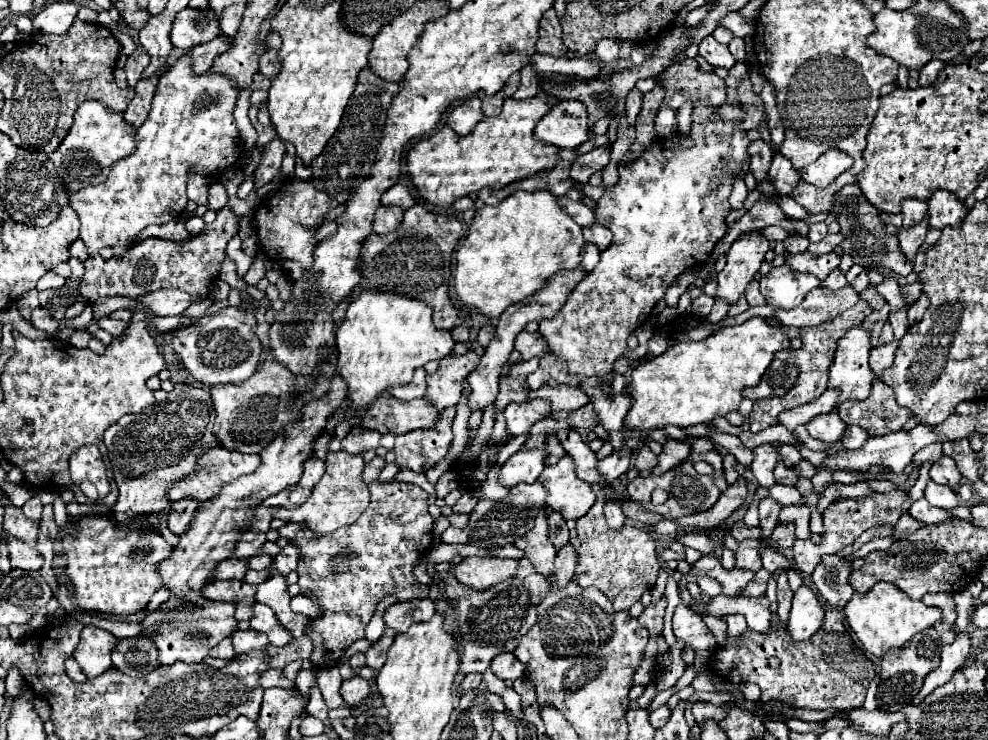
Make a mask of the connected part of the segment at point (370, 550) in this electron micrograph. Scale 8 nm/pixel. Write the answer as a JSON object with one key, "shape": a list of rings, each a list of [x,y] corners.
{"shape":[[[376,458],[364,466],[364,482],[370,488],[372,500],[366,512],[350,526],[342,526],[330,534],[316,534],[306,530],[302,524],[284,524],[278,534],[286,536],[290,544],[298,546],[300,562],[298,562],[298,586],[300,594],[314,594],[318,598],[318,606],[322,614],[318,618],[310,618],[304,634],[312,640],[314,651],[310,656],[319,667],[334,666],[344,656],[348,646],[360,638],[364,638],[364,628],[370,622],[372,614],[376,612],[378,600],[392,594],[398,602],[410,598],[424,599],[429,596],[429,586],[418,584],[416,576],[412,574],[418,558],[425,556],[432,544],[432,528],[434,518],[428,514],[428,492],[424,492],[416,484],[392,484],[380,482],[376,476]]]}

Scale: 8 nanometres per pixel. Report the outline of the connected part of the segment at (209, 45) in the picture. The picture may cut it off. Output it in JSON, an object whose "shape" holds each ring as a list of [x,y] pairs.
{"shape":[[[214,38],[210,42],[204,42],[204,44],[196,44],[192,48],[188,48],[184,54],[188,54],[192,58],[192,70],[194,74],[202,74],[208,70],[208,66],[212,66],[212,60],[226,52],[230,48],[232,40],[226,38],[226,40],[220,40],[220,38]]]}

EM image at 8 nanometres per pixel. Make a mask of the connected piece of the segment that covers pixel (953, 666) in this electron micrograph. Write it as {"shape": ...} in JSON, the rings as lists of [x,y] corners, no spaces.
{"shape":[[[964,632],[952,644],[942,646],[940,666],[926,676],[924,686],[920,688],[920,692],[916,694],[916,698],[910,700],[910,706],[914,706],[916,702],[922,702],[922,698],[926,698],[934,688],[942,686],[962,666],[962,662],[968,660],[968,654],[970,654],[970,638]]]}

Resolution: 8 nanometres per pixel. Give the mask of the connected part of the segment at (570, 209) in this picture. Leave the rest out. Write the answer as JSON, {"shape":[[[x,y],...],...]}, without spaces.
{"shape":[[[560,196],[560,198],[556,198],[558,200],[558,206],[562,206],[564,210],[566,210],[566,214],[576,222],[576,224],[580,224],[580,226],[590,226],[590,224],[594,224],[594,210],[592,208],[588,208],[584,202],[574,202],[574,200],[570,200],[570,198],[566,198],[566,196]]]}

